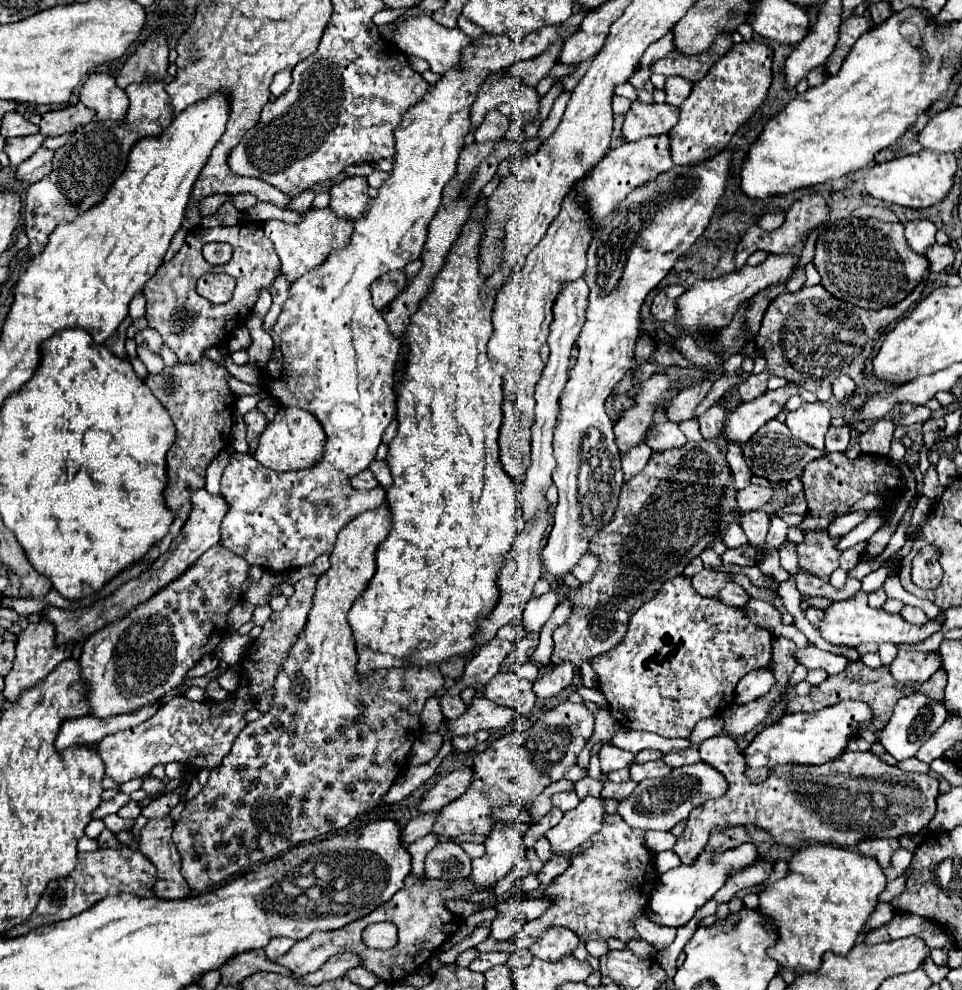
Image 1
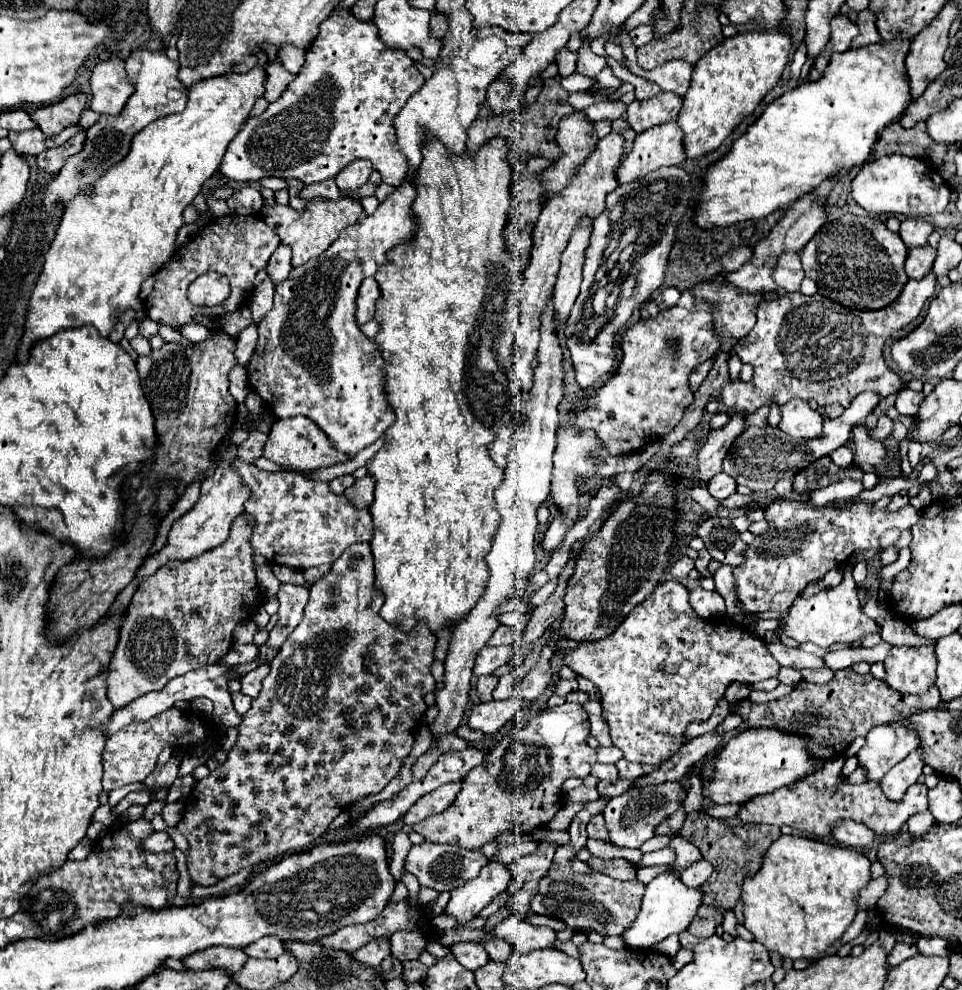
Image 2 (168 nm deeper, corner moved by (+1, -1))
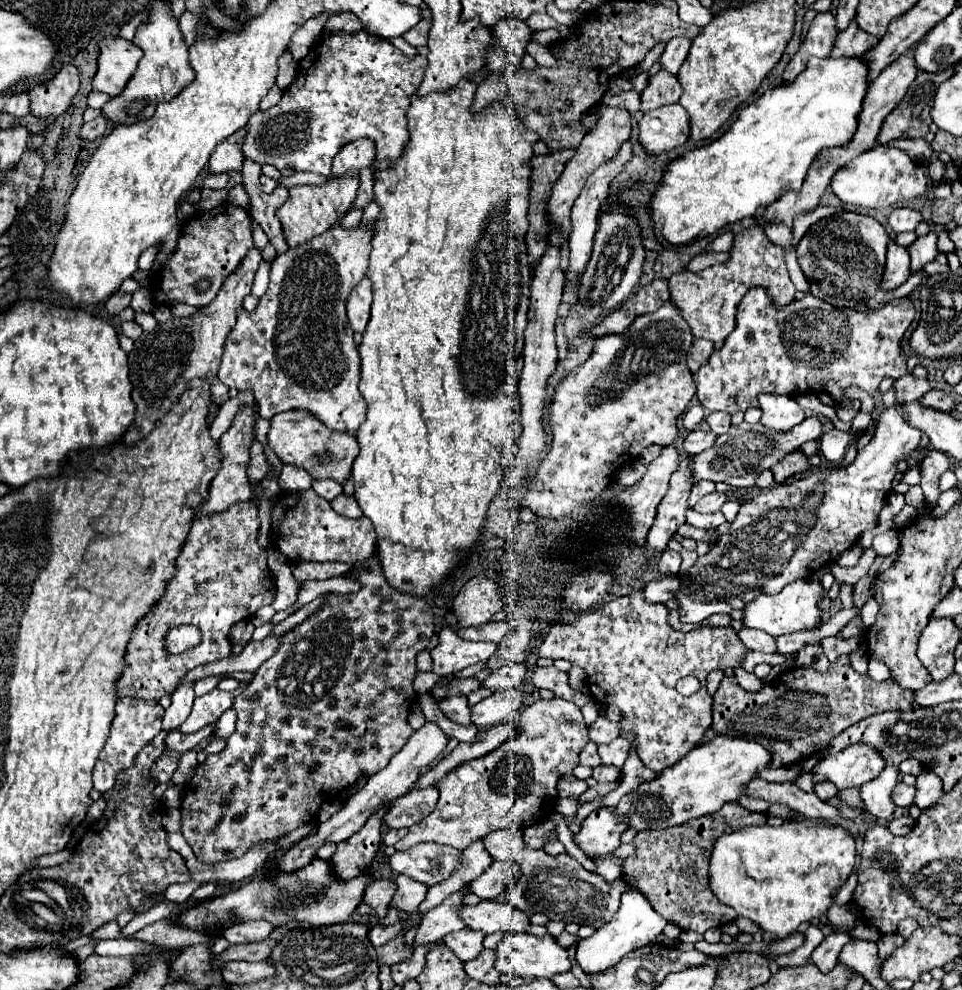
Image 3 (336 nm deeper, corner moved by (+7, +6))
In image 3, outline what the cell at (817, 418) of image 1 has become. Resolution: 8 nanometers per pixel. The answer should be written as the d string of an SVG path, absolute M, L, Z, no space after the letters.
M758 395L758 409L762 411L760 423L774 431L788 431L806 419L804 409L788 395Z

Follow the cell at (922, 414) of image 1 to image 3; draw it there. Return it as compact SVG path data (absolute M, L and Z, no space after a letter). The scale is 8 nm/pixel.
M832 429L832 431L824 433L820 437L820 447L818 447L822 459L826 459L830 463L838 463L848 449L848 441L852 441L856 435L858 435L856 429L848 429L848 431Z

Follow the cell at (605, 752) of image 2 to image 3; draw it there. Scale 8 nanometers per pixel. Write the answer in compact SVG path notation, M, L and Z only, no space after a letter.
M600 715L594 723L588 725L588 735L596 745L606 745L620 735L620 723L608 721L606 717Z

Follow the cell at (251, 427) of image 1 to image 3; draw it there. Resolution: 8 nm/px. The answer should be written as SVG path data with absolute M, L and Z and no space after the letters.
M258 441L250 447L250 467L248 467L248 477L252 483L260 483L272 473L272 465L264 457L264 449Z

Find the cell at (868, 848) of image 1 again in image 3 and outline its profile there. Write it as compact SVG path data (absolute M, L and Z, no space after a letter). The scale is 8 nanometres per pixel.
M752 779L746 785L744 795L754 797L754 799L764 799L768 803L786 805L788 809L796 811L800 817L808 817L808 819L824 817L826 821L834 823L845 819L837 808L825 801L820 801L814 793L800 791L798 785L794 783L768 783L762 779Z

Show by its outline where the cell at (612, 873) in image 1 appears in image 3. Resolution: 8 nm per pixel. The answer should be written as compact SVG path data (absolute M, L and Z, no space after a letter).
M578 797L558 799L558 803L556 803L556 811L562 813L566 819L574 819L574 811L576 809L578 809Z

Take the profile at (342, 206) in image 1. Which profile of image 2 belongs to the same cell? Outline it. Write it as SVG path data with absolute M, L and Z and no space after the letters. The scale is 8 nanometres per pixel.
M352 162L336 176L336 184L340 192L354 192L368 182L370 172L372 172L370 162Z

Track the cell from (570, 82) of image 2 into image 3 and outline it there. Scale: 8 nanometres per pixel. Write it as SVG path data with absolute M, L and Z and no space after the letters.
M530 39L530 43L526 45L526 53L532 55L538 65L544 65L544 67L556 67L556 65L558 65L556 59L552 57L552 53L548 51L548 47L536 43L534 39Z

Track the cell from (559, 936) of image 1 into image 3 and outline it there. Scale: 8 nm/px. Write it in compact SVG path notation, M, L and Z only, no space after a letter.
M496 899L480 901L474 907L464 905L460 909L460 917L466 923L466 927L476 929L476 931L484 931L486 935L496 933L496 931L524 933L526 927L530 925L524 911L518 911L516 907L510 907L510 903L496 901Z

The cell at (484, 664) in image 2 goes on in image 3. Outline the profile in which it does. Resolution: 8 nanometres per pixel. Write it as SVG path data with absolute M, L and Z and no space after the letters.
M450 627L440 630L438 645L430 651L432 655L432 671L440 677L454 675L468 665L478 661L488 661L490 655L496 651L498 645L494 643L474 643L460 639Z

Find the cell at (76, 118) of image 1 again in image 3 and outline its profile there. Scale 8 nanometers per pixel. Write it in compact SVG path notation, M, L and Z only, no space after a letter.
M64 63L62 69L48 83L36 85L28 91L30 113L34 113L34 117L38 119L62 115L72 105L72 97L78 93L78 87L80 87L78 69L70 63Z

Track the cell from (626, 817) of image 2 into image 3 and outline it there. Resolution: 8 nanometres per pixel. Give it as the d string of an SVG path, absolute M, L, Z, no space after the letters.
M602 807L594 811L578 833L574 833L574 843L584 851L586 857L594 859L612 853L620 845L620 835L628 829L628 817L618 819L614 809Z

